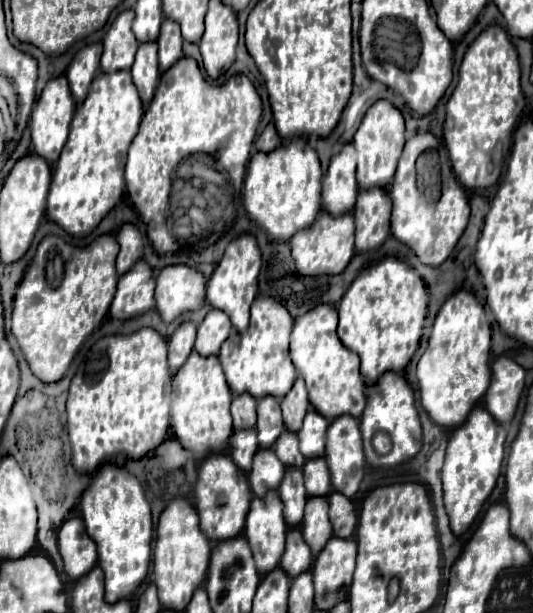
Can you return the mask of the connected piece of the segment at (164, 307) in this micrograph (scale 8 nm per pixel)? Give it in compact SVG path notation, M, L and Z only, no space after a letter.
M185 264L161 268L157 274L155 302L165 322L175 320L179 314L197 310L205 302L205 276Z

